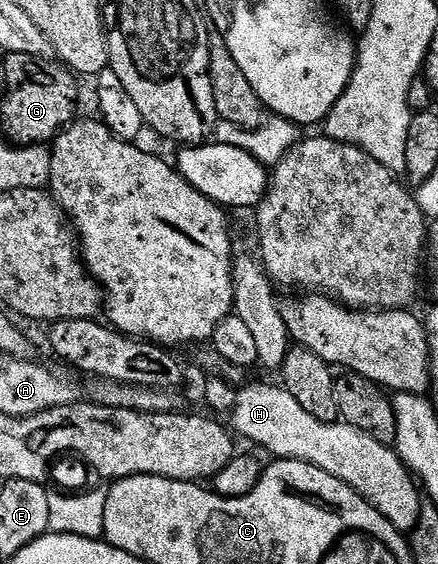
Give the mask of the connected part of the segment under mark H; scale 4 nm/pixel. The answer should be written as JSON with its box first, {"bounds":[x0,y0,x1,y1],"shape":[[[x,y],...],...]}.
{"bounds":[229,383,421,533],"shape":[[[257,383],[243,392],[240,390],[229,418],[235,426],[234,434],[240,440],[248,439],[264,447],[275,459],[296,459],[337,477],[380,511],[399,532],[410,533],[419,524],[421,491],[395,451],[342,421],[317,422],[301,409],[301,405],[297,405],[295,398],[282,385],[270,387],[267,383]]]}

